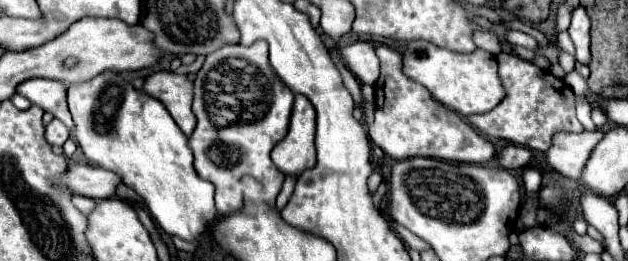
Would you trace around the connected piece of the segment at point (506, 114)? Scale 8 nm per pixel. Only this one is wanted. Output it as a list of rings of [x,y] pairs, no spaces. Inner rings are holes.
[[[498,54],[498,74],[506,88],[506,98],[492,112],[468,116],[468,122],[484,136],[510,140],[514,144],[526,146],[530,150],[546,152],[552,144],[556,132],[582,132],[584,126],[576,118],[576,96],[572,88],[550,74],[540,70],[534,62],[522,60],[516,54]]]

